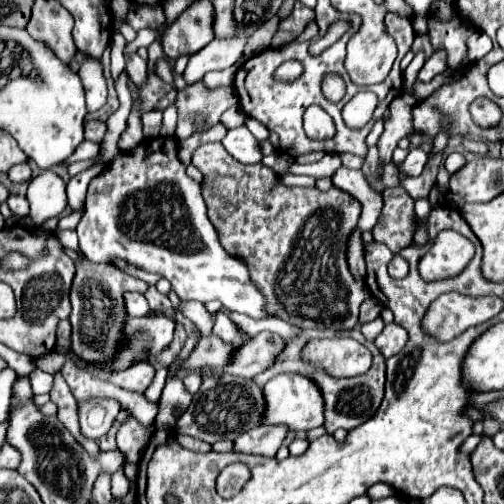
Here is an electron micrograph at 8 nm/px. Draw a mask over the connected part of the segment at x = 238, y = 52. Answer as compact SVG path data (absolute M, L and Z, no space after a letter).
M245 37L213 39L207 47L189 57L189 65L185 69L185 81L197 83L209 71L221 71L235 65L243 55L245 43L247 43Z

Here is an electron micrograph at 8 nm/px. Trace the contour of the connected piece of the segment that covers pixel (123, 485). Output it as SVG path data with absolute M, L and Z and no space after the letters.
M119 469L117 473L113 473L113 487L111 487L111 491L113 491L113 497L123 498L127 495L129 481L127 481L123 469Z

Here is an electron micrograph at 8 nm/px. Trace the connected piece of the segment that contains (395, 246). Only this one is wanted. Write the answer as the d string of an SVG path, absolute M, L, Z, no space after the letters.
M389 187L383 191L383 201L385 207L373 227L373 237L387 243L391 251L399 251L399 247L407 247L413 239L413 199L403 187Z

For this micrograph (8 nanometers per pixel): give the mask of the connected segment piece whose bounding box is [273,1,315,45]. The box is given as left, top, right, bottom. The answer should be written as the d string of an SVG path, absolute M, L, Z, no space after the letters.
M297 1L293 13L285 21L279 23L279 29L277 29L275 37L273 37L273 45L291 43L293 39L297 39L305 31L307 23L311 23L313 19L315 19L315 11Z

